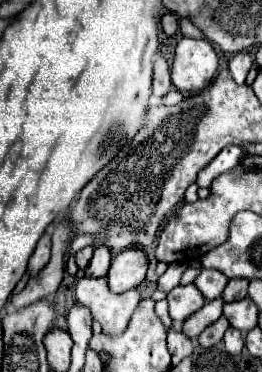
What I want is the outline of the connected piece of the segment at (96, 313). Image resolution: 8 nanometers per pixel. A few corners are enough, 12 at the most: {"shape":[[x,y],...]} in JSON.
{"shape":[[81,278],[77,302],[105,334],[125,332],[141,302],[135,288],[113,294],[107,278]]}

